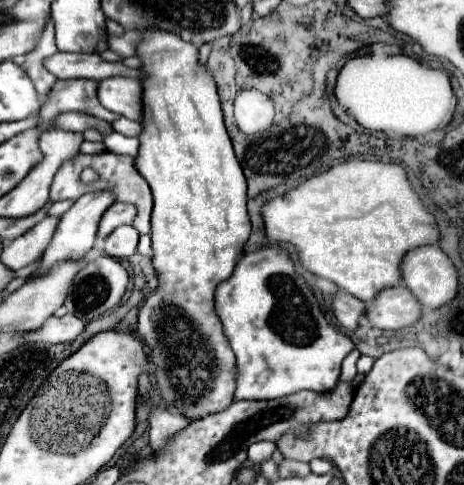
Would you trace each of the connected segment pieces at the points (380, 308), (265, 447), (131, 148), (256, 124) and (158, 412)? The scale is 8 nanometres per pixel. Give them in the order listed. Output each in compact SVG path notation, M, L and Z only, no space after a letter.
M389 287L377 293L375 301L367 305L365 315L377 329L405 329L421 317L421 305L405 287Z
M259 441L259 443L253 443L249 447L249 459L257 461L257 465L259 465L263 459L271 457L273 451L275 451L275 443L273 441Z
M107 133L103 135L103 143L107 147L107 151L111 153L119 153L119 155L137 155L137 147L139 147L139 139L137 137L125 137L125 135L114 133Z
M243 89L235 97L235 121L243 133L259 133L273 121L271 99L255 89Z
M151 409L151 421L149 421L149 443L153 451L163 451L173 435L183 431L191 423L189 417L185 415L175 415L169 413L167 409Z

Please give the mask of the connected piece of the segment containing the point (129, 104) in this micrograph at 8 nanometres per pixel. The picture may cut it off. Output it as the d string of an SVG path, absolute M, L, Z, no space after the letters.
M109 77L99 81L99 103L123 117L141 121L141 81L133 77Z

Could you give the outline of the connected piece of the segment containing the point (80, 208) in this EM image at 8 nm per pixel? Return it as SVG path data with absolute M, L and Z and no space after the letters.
M89 193L89 195L83 195L79 201L75 201L73 207L59 219L59 225L53 233L53 239L51 239L49 247L45 249L45 255L41 259L39 269L35 269L27 277L27 281L33 281L35 277L47 275L53 269L53 265L57 265L61 261L81 261L95 243L97 223L99 223L99 217L103 215L103 209L107 209L107 205L111 205L111 203L113 203L111 193Z

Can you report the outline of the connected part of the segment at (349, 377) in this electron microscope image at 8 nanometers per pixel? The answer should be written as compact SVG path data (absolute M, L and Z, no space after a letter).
M353 349L353 351L345 357L339 377L341 381L353 381L353 379L355 379L355 375L357 375L357 371L355 371L355 363L357 363L357 359L359 359L359 351L357 351L357 349Z

